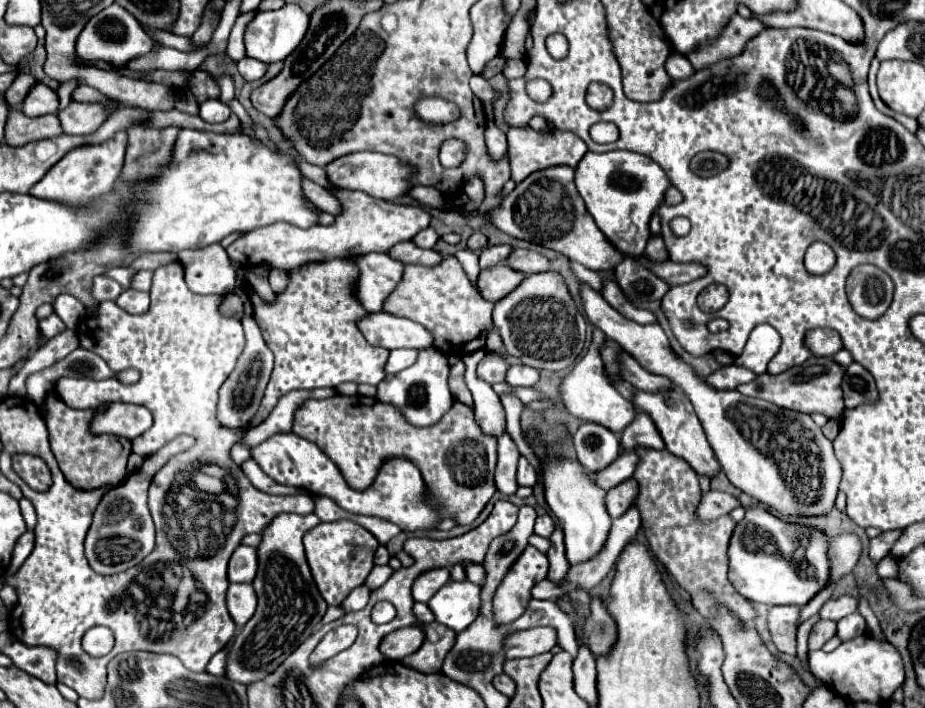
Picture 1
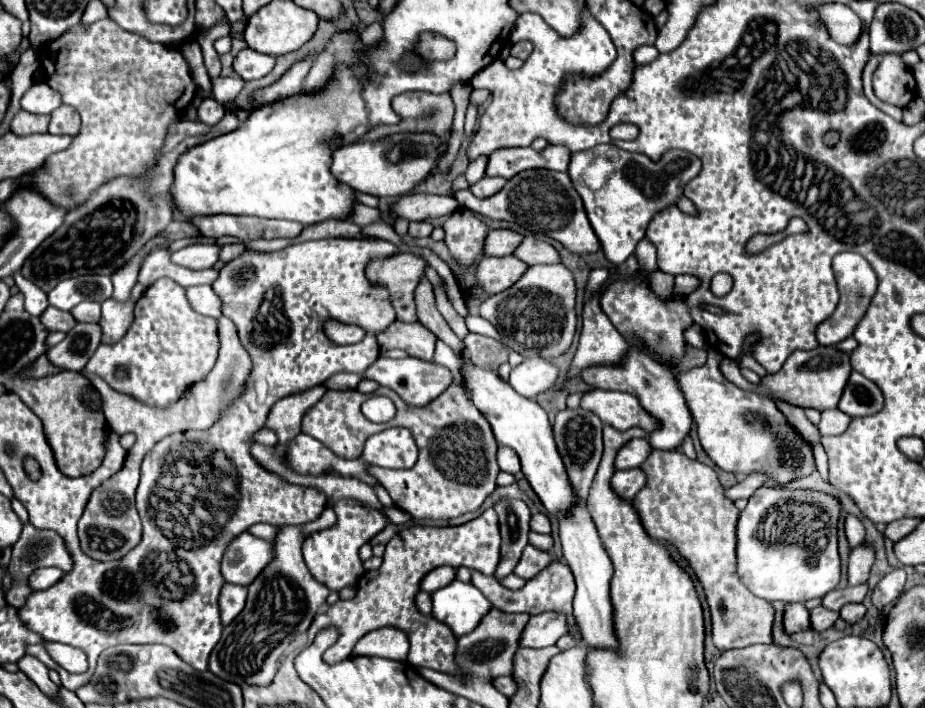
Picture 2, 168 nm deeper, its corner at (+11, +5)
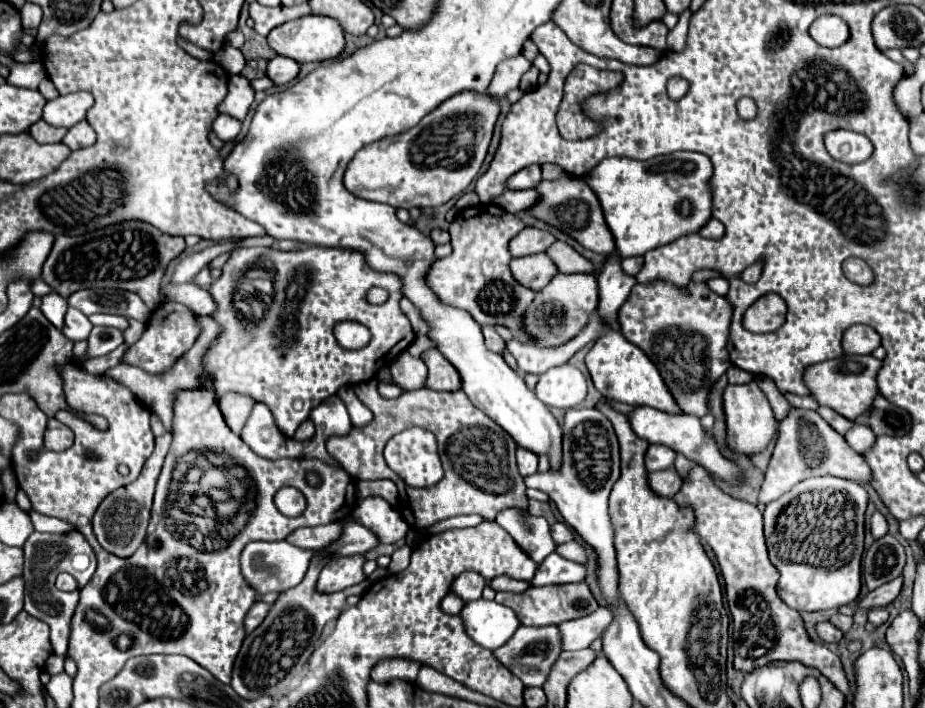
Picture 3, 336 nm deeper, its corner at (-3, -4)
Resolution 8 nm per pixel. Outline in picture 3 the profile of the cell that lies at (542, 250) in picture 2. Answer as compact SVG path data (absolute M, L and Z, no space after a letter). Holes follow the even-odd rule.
M556 241L546 253L558 265L560 273L594 273L592 261L574 251L566 241Z

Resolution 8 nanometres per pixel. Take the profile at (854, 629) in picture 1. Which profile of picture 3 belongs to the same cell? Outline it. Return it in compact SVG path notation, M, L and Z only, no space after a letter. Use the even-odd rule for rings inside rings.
M884 607L872 609L872 611L868 613L868 621L870 621L870 623L874 623L876 627L878 627L878 625L884 625L884 623L888 621L888 617L890 617L890 613L888 613Z

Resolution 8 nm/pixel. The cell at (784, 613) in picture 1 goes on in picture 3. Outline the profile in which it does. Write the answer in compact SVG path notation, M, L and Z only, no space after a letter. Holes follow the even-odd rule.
M818 623L818 635L826 643L838 643L844 637L844 633L840 629L836 629L832 623Z

